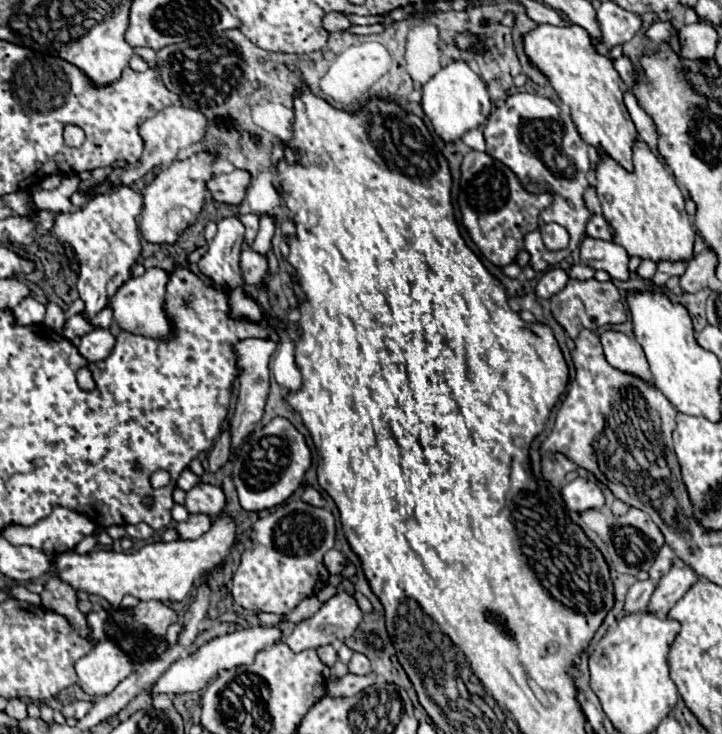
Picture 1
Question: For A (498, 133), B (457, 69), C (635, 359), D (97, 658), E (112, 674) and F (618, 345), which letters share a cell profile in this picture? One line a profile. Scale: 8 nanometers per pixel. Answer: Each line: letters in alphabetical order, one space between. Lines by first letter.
A
B
C F
D E

